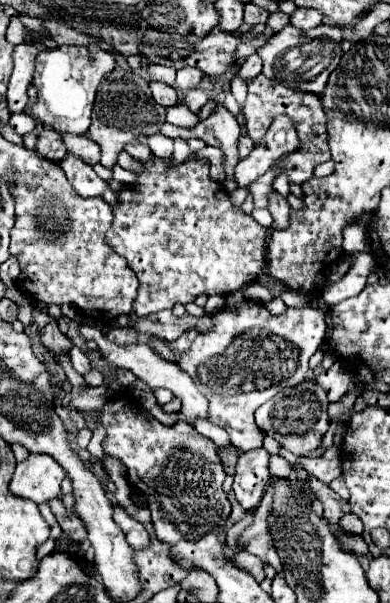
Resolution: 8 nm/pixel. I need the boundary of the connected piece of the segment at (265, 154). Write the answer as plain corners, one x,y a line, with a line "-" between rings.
277,115
263,139
265,141
259,141
255,149
237,163
235,177
239,187
249,187
257,177
261,177
273,165
275,159
287,153
295,153
301,145
295,125
287,115

